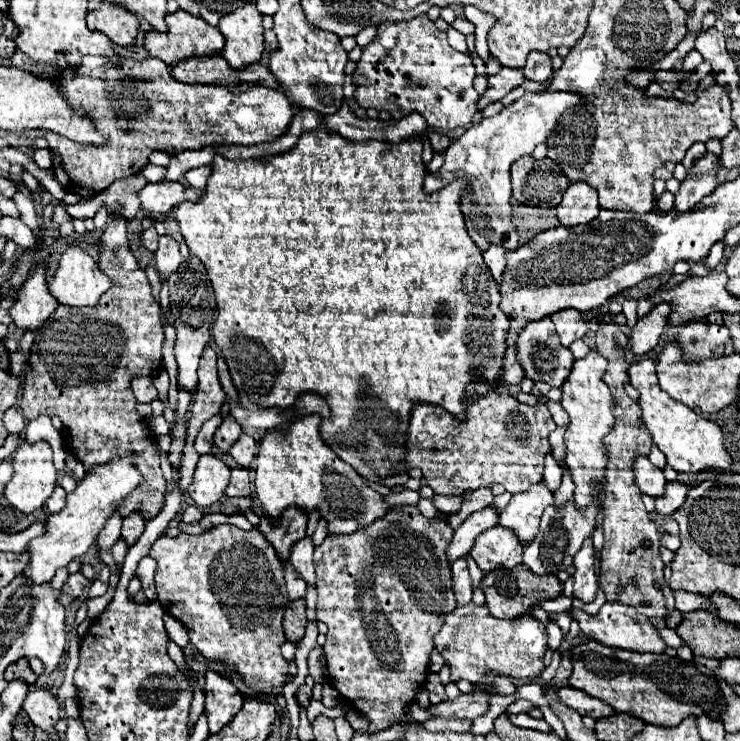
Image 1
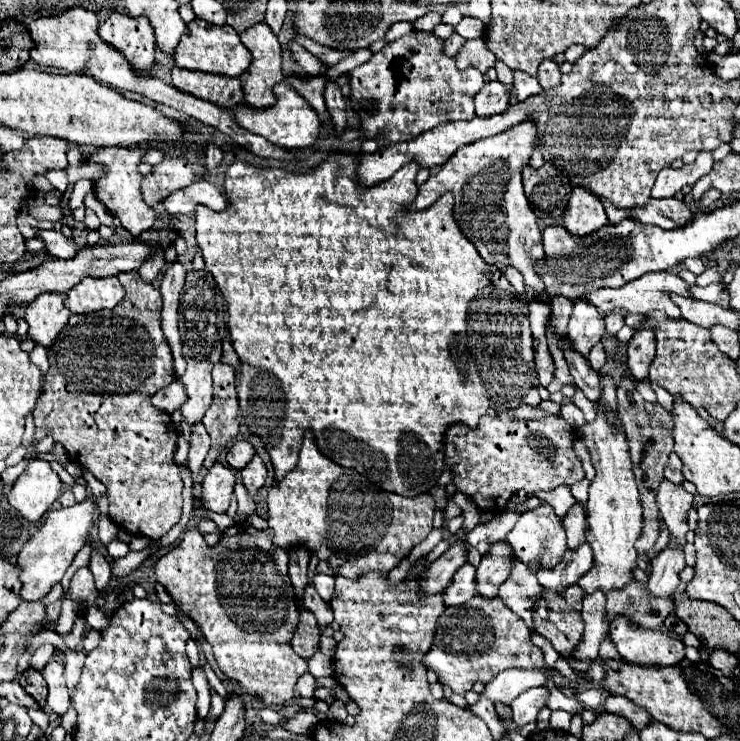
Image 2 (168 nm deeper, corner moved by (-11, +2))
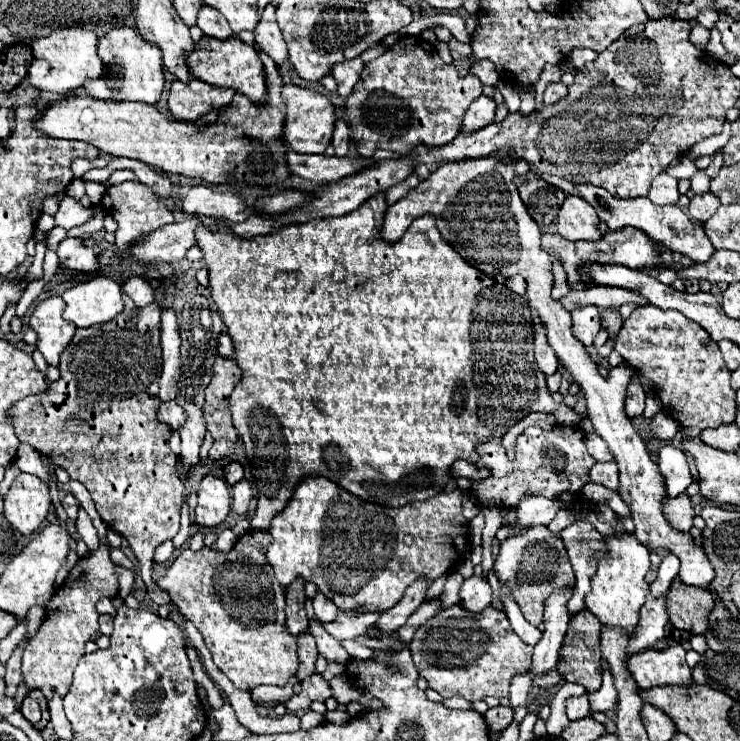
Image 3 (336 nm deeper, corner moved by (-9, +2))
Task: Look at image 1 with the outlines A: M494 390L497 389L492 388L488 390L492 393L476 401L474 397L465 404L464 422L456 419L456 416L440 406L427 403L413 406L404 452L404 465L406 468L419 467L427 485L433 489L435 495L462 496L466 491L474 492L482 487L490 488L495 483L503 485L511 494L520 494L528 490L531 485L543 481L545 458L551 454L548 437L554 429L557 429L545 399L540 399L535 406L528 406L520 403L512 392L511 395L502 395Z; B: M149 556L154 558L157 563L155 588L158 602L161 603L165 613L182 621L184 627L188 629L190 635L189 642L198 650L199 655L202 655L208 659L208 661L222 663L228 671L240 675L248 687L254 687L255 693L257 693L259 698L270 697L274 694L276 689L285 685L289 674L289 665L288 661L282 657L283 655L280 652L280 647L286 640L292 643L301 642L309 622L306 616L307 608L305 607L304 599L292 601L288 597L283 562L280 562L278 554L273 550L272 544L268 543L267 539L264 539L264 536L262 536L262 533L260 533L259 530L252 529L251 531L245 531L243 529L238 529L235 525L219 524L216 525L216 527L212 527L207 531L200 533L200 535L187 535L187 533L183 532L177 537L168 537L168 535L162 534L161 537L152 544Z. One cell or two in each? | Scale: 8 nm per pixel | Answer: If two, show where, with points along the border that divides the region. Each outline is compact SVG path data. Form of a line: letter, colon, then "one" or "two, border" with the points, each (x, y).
A: one
B: two, border (292, 601), (284, 609), (282, 615), (283, 633), (287, 639)

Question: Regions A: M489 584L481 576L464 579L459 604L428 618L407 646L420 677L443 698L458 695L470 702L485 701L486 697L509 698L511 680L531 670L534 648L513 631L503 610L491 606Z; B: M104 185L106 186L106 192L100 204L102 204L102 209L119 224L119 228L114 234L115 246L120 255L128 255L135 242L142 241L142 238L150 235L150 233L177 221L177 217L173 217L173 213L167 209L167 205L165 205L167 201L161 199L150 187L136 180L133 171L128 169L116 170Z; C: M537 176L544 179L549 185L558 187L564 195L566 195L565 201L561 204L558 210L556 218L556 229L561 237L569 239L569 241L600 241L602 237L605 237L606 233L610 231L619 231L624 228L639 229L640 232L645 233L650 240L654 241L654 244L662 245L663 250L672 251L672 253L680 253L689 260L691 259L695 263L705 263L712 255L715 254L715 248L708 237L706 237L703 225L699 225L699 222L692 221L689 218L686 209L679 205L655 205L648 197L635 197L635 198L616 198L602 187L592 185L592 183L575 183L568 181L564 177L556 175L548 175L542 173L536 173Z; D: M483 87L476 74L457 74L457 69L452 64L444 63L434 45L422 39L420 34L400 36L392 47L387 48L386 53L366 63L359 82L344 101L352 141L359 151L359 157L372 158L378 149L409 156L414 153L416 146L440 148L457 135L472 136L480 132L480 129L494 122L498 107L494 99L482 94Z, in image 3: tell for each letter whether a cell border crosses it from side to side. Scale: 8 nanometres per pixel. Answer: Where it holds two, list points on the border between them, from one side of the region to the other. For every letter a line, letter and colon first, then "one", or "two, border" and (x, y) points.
A: two, border (458, 604), (467, 611), (474, 613), (479, 612), (486, 606), (490, 606)
B: two, border (135, 180), (128, 179), (106, 188)
C: two, border (566, 196), (575, 195), (584, 199), (598, 216), (606, 222), (610, 229)
D: two, border (481, 93), (464, 112), (460, 124), (460, 133)

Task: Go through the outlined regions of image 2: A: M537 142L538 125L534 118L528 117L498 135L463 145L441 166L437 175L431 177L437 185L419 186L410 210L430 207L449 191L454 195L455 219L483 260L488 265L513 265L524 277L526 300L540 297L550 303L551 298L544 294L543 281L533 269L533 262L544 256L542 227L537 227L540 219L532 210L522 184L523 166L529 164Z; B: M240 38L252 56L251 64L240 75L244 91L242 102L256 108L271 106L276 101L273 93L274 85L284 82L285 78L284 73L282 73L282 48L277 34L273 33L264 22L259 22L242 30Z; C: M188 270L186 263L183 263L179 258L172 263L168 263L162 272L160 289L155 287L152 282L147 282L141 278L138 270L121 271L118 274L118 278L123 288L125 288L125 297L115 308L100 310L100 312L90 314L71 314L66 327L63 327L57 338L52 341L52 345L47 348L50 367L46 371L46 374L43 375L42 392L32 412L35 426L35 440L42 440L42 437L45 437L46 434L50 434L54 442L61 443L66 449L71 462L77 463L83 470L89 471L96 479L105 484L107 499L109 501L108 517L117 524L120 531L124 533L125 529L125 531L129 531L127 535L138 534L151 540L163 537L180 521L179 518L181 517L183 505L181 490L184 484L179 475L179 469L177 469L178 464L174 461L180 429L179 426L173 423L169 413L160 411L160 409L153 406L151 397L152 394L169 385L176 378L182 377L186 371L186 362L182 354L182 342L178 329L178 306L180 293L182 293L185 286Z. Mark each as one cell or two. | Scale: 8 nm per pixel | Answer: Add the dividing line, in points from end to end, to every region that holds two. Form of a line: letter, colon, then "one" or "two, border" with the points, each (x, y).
A: one
B: one
C: two, border (160, 289), (159, 292), (162, 299), (161, 330), (173, 354), (174, 375), (176, 377)

